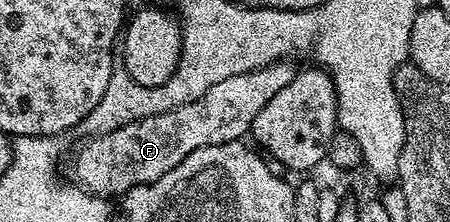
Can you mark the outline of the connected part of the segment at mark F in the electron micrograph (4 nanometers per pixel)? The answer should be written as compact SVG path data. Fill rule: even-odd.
M289 61L268 63L262 67L256 67L254 71L244 71L238 75L226 77L223 81L215 81L203 97L191 101L187 105L179 105L170 111L148 115L142 119L131 121L122 127L116 127L113 131L102 131L89 137L89 140L73 155L73 175L80 186L93 195L102 197L124 196L125 192L137 187L140 183L154 183L163 173L175 169L183 157L195 153L195 149L203 149L207 145L223 145L244 140L250 134L255 117L259 117L259 109L284 89L291 85L291 81L297 75L298 68L292 67Z

